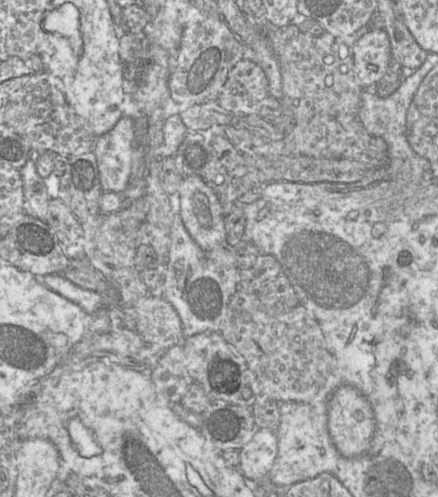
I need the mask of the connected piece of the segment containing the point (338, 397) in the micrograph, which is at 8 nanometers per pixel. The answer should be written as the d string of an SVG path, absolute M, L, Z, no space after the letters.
M341 385L330 396L328 430L335 447L342 456L353 458L368 450L375 432L375 414L369 400L355 386Z

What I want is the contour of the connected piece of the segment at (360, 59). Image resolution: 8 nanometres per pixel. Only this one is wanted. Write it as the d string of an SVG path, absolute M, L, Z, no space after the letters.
M384 29L369 31L354 45L355 74L363 89L374 89L391 62L391 45Z

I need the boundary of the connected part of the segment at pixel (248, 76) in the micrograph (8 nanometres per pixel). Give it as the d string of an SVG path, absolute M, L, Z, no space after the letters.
M249 57L239 61L230 71L217 103L234 115L257 115L261 102L269 95L268 80L262 68Z

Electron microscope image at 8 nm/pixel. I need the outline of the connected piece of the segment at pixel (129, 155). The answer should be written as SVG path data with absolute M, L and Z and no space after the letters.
M122 116L116 125L95 141L92 152L103 192L123 194L132 179L133 155L137 146L135 120Z

